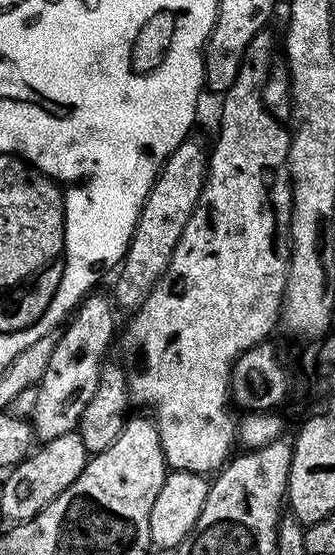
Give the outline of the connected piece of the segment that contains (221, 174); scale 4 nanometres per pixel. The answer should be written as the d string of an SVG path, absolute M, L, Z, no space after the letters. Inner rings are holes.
M266 29L257 34L245 55L245 61L239 71L239 77L235 79L235 85L231 85L231 89L224 92L225 104L221 107L221 132L217 135L217 144L211 147L207 182L198 198L197 207L191 213L191 217L183 229L181 244L173 250L165 276L149 290L143 305L132 312L133 320L130 321L129 328L125 331L125 351L129 355L133 355L133 364L128 364L127 367L129 397L136 405L138 403L141 407L153 407L151 418L157 425L161 452L165 454L165 466L169 471L190 471L196 475L208 476L225 466L231 455L229 450L235 447L238 427L238 420L235 416L233 417L234 408L231 406L229 390L229 378L233 376L233 367L237 364L237 358L244 351L251 349L257 343L266 342L272 336L269 334L272 333L273 326L275 328L278 326L281 317L281 302L285 296L287 273L289 272L289 226L293 208L293 181L289 173L290 132L282 120L276 119L265 108L265 86L269 80L269 73L275 66L273 50L276 47L278 50L279 47L278 36L276 39L271 32L272 30Z

